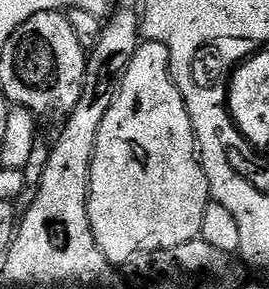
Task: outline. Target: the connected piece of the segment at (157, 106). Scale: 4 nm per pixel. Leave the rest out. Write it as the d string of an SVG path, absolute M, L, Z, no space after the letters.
M144 40L123 72L115 99L97 133L87 193L87 212L93 237L112 265L126 265L137 255L168 251L200 238L201 220L210 202L211 190L197 158L191 118L175 76L171 74L171 54L164 43Z

